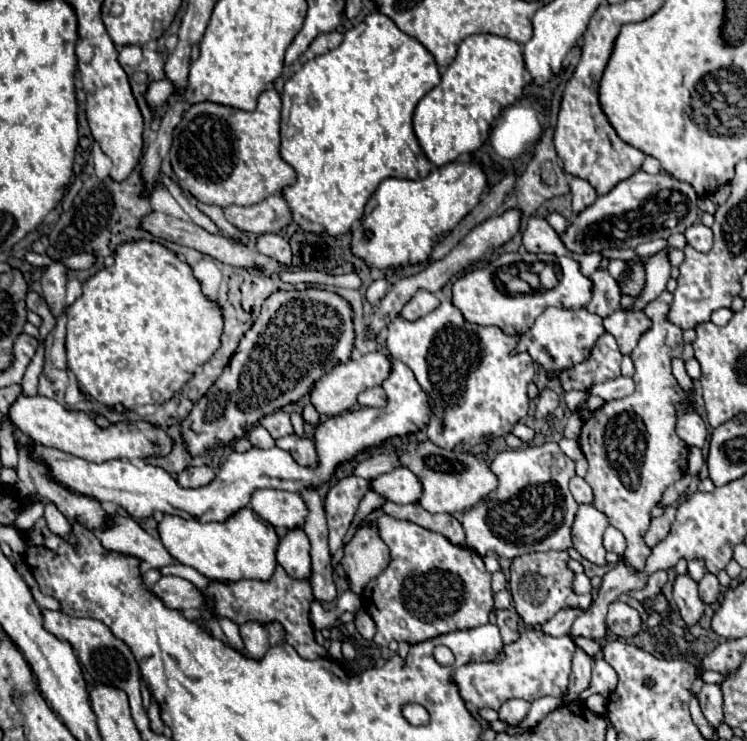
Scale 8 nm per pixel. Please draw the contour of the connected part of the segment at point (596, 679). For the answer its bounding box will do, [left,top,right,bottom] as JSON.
[582,659,618,699]

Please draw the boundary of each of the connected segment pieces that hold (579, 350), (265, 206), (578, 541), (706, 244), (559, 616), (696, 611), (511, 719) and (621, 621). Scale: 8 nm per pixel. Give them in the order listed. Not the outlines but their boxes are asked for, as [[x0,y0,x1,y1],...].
[[516,307,606,377],[224,195,292,235],[572,505,608,565],[686,223,712,253],[542,607,582,635],[672,573,704,626],[498,699,530,725],[608,601,642,639]]

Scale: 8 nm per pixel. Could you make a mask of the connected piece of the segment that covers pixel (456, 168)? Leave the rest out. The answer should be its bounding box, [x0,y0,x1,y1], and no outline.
[352,163,486,269]

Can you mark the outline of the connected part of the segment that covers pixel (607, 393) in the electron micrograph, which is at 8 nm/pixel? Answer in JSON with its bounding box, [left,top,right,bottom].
[590,377,634,401]

